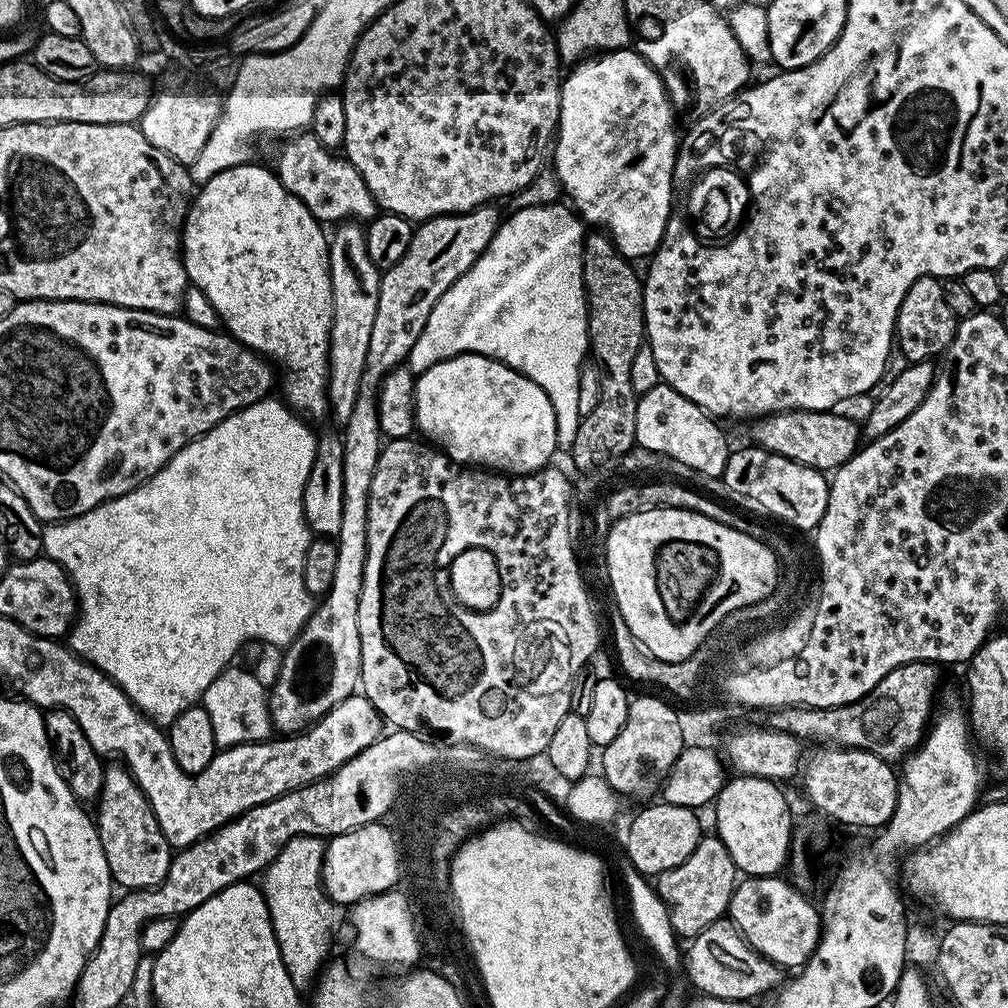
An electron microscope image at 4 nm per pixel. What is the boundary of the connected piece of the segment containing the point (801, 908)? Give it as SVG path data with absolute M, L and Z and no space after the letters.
M753 876L744 878L737 883L732 891L732 897L728 903L727 919L735 924L736 929L744 936L744 941L758 954L762 954L767 960L780 965L781 969L799 970L804 967L807 960L816 952L820 941L822 925L820 922L820 909L815 903L811 904L798 889L795 883L787 884L775 876Z

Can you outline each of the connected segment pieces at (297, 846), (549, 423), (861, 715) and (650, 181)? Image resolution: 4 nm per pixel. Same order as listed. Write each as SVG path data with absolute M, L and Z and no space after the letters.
M295 836L293 840L286 842L286 846L282 846L282 850L262 873L262 879L264 879L262 891L266 906L270 910L274 938L278 938L278 950L282 954L282 962L286 962L286 974L290 974L294 986L301 990L313 987L314 981L319 977L329 959L327 958L328 947L332 944L332 935L339 930L340 923L343 920L345 923L346 920L345 909L329 900L327 894L324 893L324 883L320 880L325 847L325 841L321 837Z
M451 356L448 360L441 360L438 365L440 372L440 417L436 420L436 429L430 437L431 443L439 447L441 452L445 452L452 460L458 461L465 466L475 466L485 470L491 470L501 474L515 474L524 476L527 472L537 472L539 468L549 467L552 455L558 452L556 446L556 419L554 418L554 406L550 398L542 390L542 386L534 383L529 376L523 372L515 372L513 368L508 368L498 360L493 360L491 356Z
M922 662L898 666L898 670L890 670L890 674L858 702L829 708L777 708L767 713L766 724L797 736L801 742L813 740L816 746L857 748L889 762L900 762L924 741L934 716L932 703L936 700L940 672L937 665Z
M631 47L614 49L612 51L601 51L599 54L589 55L580 60L571 69L572 72L563 77L560 86L560 123L554 137L554 156L556 152L556 177L560 180L563 195L570 201L571 207L575 209L585 225L595 226L611 236L614 246L620 253L633 262L643 261L651 257L656 247L662 242L662 234L668 225L669 216L673 215L672 188L674 189L674 166L676 165L676 154L678 151L678 132L676 136L676 120L672 117L672 104L668 101L668 92L660 81L660 76L639 56L632 52Z

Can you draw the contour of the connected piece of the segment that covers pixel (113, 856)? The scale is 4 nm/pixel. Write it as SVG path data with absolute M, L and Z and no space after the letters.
M105 767L96 806L96 828L100 831L102 850L106 854L113 881L119 887L121 884L124 890L158 886L158 882L166 878L166 870L170 870L174 849L166 842L146 794L142 794L138 782L128 773L127 768Z

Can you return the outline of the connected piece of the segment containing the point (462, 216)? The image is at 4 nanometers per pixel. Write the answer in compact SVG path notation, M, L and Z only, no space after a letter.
M485 206L475 208L472 212L459 212L454 215L435 216L421 221L414 229L410 240L410 249L394 264L385 269L380 278L378 290L378 314L374 314L374 330L370 334L370 350L366 350L366 370L362 370L362 382L354 408L350 410L350 418L342 425L342 443L344 445L344 461L342 462L342 526L340 535L335 537L336 561L334 562L334 578L332 586L324 593L322 599L313 607L312 616L304 623L304 628L292 639L292 643L283 649L284 657L280 660L280 673L276 681L270 684L267 693L269 718L271 727L280 734L295 734L311 728L321 720L338 702L357 691L360 684L360 655L362 646L358 638L358 602L362 590L362 578L366 566L366 546L368 545L368 503L370 502L370 482L374 482L374 470L378 466L378 458L382 447L382 433L378 418L377 396L380 394L380 383L395 368L407 361L410 350L414 350L414 342L418 342L418 334L426 326L426 318L430 318L430 310L457 281L474 266L474 262L490 246L490 238L500 228L502 212L499 207Z

